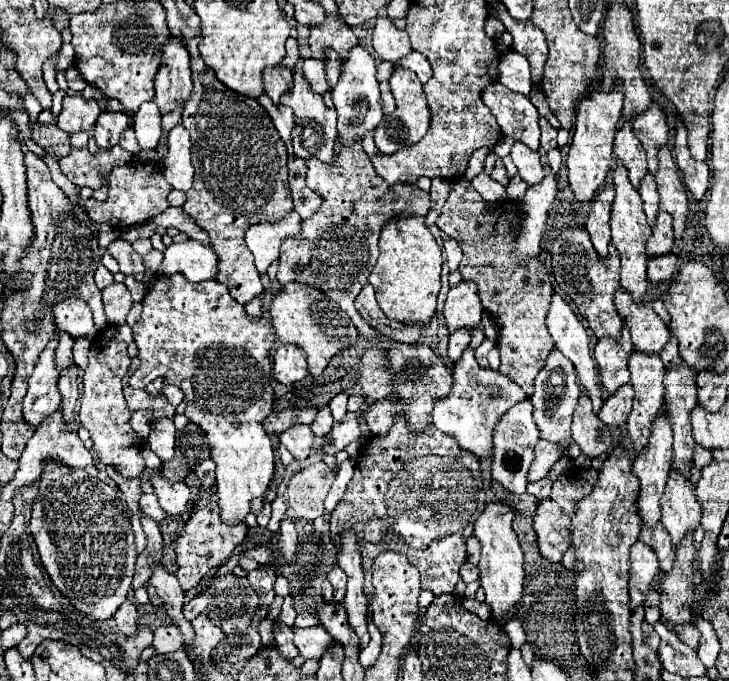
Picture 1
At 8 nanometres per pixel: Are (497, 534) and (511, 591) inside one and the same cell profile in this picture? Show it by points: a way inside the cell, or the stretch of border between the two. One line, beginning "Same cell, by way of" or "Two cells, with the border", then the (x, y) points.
Same cell, by way of (502, 563)

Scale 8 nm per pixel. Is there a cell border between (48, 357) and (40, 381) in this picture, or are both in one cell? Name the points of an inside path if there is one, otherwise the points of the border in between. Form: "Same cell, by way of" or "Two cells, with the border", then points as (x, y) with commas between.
Same cell, by way of (47, 370)

